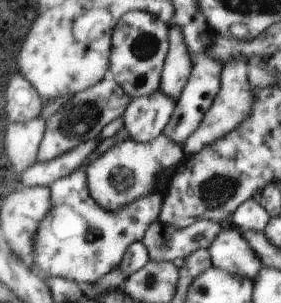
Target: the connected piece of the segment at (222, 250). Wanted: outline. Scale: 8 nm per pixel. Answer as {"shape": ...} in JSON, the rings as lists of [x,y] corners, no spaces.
{"shape":[[[230,223],[222,227],[220,235],[216,235],[216,239],[206,251],[210,255],[214,269],[234,273],[236,277],[250,279],[252,283],[262,269],[262,261],[256,255],[256,251],[248,245],[242,233],[234,229]]]}

